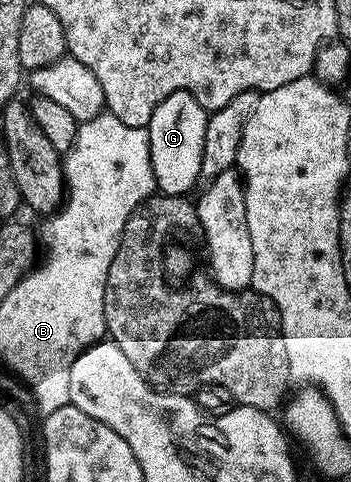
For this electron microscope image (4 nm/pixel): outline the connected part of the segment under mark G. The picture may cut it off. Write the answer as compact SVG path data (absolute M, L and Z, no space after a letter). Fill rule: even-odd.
M175 91L155 107L147 126L151 171L157 189L166 197L192 194L193 184L202 180L203 135L207 135L209 113L187 91Z

